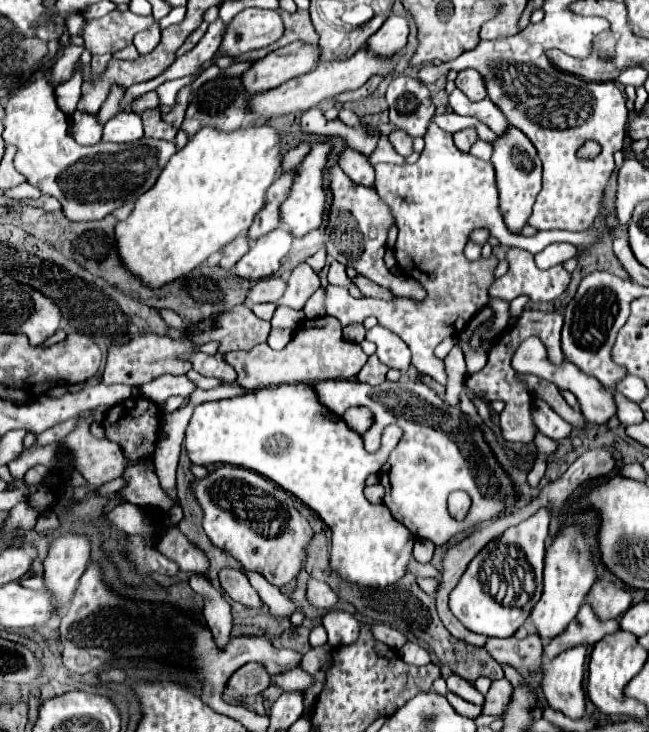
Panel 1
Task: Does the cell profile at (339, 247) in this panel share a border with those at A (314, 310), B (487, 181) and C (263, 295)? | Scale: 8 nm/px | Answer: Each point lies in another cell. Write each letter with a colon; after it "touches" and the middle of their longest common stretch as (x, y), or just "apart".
A: apart
B: touches (385, 203)
C: apart

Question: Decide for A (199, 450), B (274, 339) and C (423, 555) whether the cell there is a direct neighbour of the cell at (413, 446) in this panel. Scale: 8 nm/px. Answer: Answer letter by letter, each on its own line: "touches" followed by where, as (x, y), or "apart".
A: touches (380, 439)
B: apart
C: touches (426, 539)

